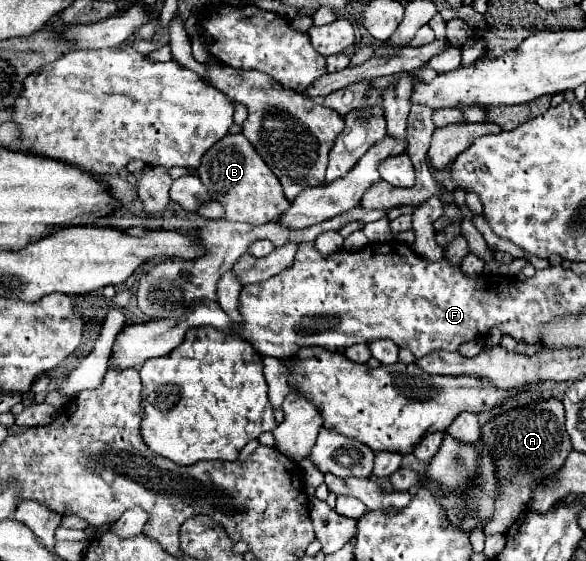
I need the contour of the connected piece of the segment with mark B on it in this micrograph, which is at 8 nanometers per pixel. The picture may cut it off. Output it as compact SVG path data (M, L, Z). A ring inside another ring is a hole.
M225 135L207 155L203 155L203 163L197 169L199 179L209 189L213 201L217 201L225 209L225 219L231 221L249 221L253 225L265 225L269 221L279 219L287 207L291 205L283 191L279 179L271 173L271 169L259 159L251 143L245 135Z

